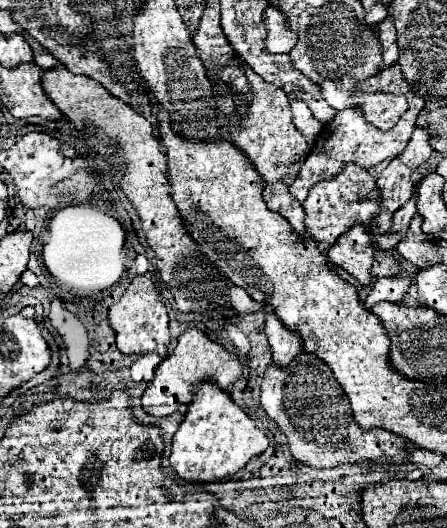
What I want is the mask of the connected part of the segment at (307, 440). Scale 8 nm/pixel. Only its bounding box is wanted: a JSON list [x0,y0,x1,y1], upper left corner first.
[261,351,407,467]

